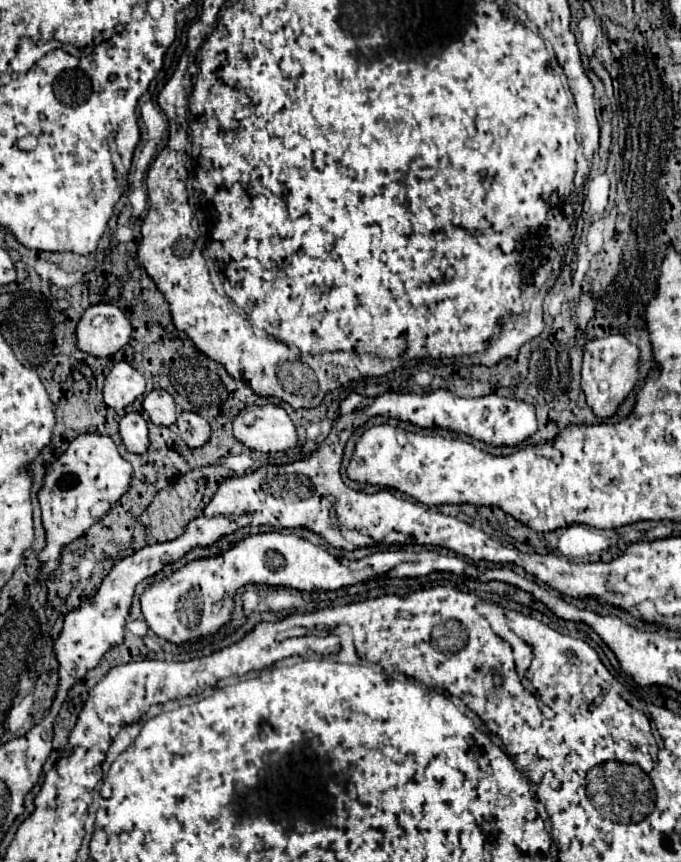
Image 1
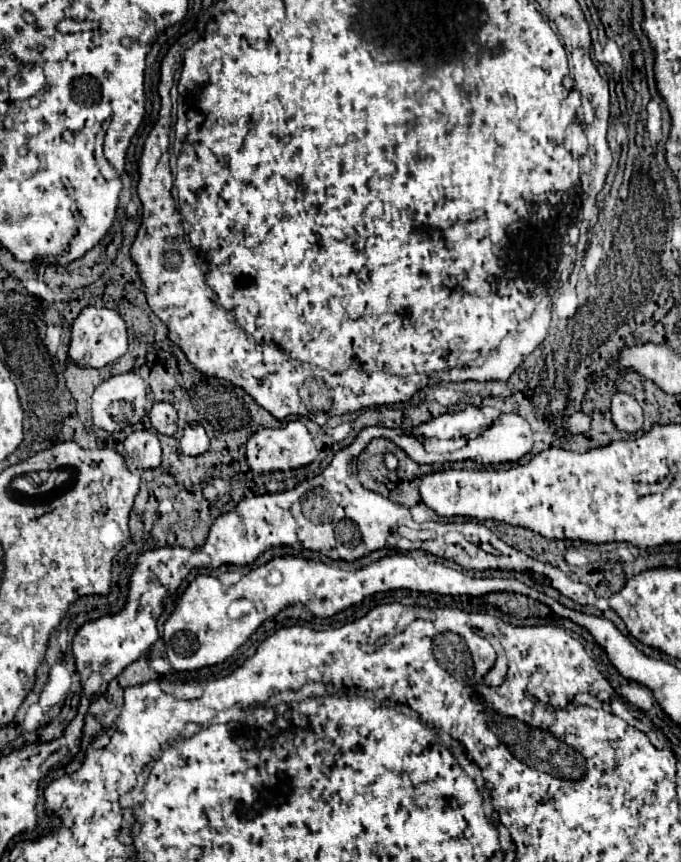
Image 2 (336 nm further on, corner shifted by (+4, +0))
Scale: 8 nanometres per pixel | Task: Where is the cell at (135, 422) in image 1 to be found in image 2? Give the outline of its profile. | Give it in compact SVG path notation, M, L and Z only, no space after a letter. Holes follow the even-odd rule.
M138 430L132 432L126 440L124 440L124 450L130 456L130 460L134 462L136 468L158 468L160 466L160 442L158 436L150 430Z

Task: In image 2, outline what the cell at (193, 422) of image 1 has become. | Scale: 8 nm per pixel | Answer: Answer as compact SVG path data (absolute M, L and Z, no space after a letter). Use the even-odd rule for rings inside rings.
M186 424L184 426L184 432L182 432L182 438L180 438L180 446L182 446L182 452L188 454L188 456L198 456L198 454L204 454L208 450L208 436L204 432L204 428L200 424Z

